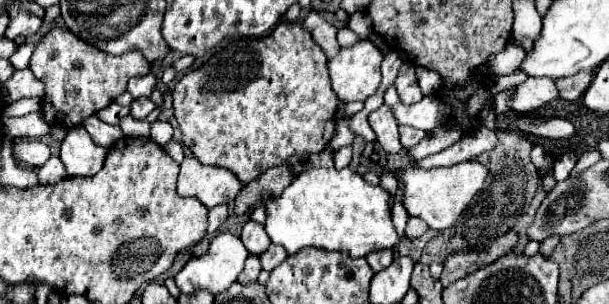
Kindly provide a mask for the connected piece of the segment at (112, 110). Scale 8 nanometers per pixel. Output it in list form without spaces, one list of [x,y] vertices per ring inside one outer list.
[[[111,103],[111,105],[105,107],[103,111],[99,111],[97,115],[99,115],[99,119],[103,119],[103,121],[109,123],[109,125],[119,125],[121,119],[129,115],[129,107],[121,107],[121,105],[117,105],[117,103]]]

